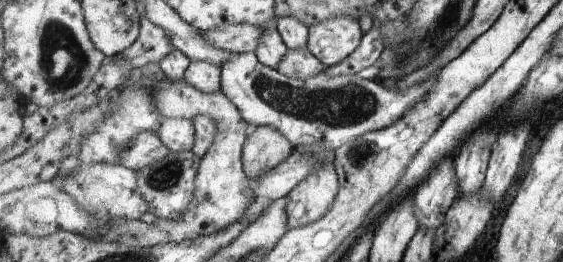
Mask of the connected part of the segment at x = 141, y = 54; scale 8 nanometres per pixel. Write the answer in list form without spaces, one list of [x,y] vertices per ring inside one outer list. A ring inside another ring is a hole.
[[[144,16],[141,18],[141,33],[135,44],[111,60],[115,63],[119,60],[123,67],[130,66],[138,69],[149,63],[161,62],[165,55],[172,53],[174,48],[165,30],[154,25]]]

